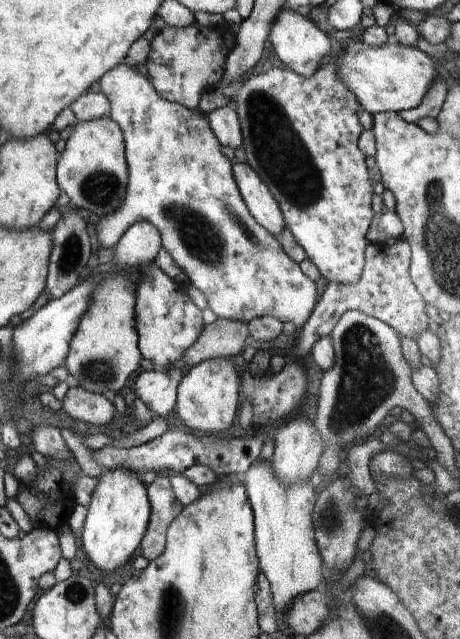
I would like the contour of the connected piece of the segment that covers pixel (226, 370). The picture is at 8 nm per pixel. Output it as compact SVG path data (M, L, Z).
M228 358L202 360L182 377L177 387L175 407L180 421L188 429L196 433L208 433L212 437L214 433L224 433L230 429L242 399L241 377L232 365L234 364Z

